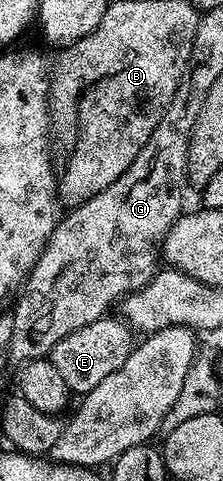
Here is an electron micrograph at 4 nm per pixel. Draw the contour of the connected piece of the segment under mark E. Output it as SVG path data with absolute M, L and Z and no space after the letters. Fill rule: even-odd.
M102 318L91 322L91 326L83 326L83 330L75 330L75 334L67 334L63 342L55 342L53 349L49 351L47 359L59 370L63 382L67 382L70 393L84 394L95 390L107 374L115 374L123 362L135 347L134 333L124 319L109 320ZM133 335L133 336L132 336Z

